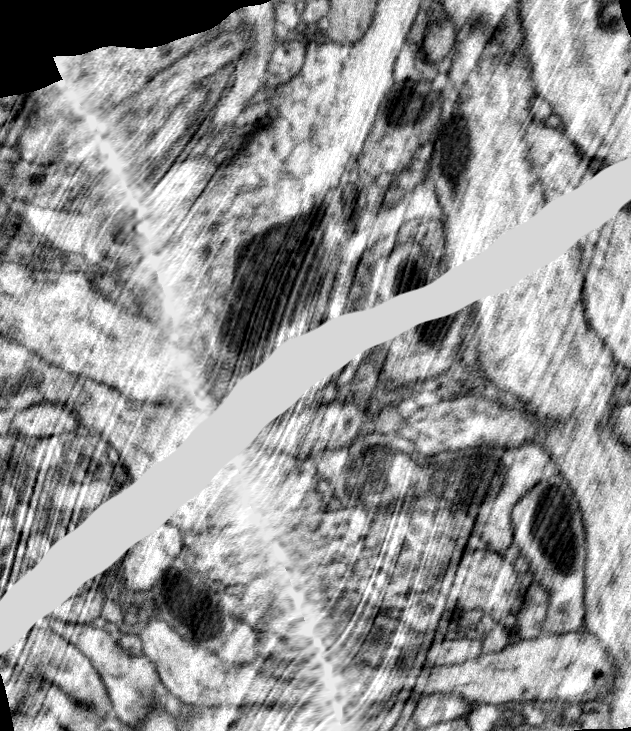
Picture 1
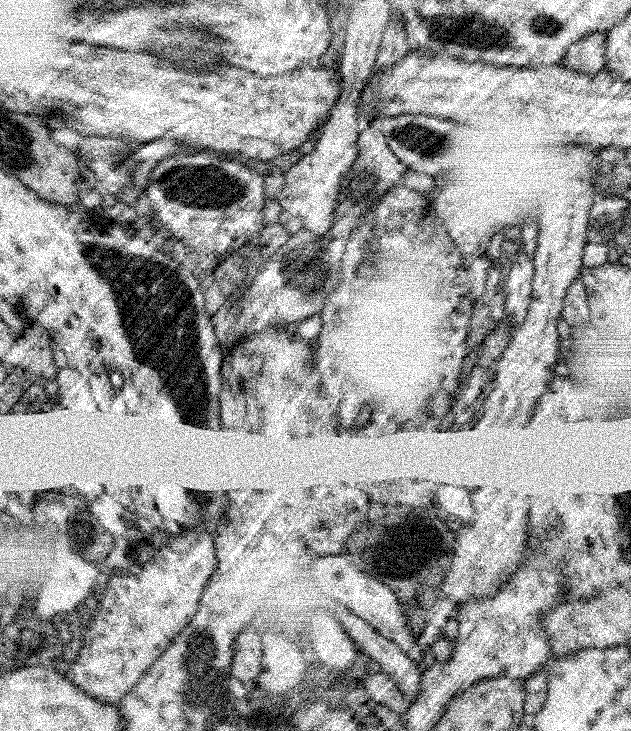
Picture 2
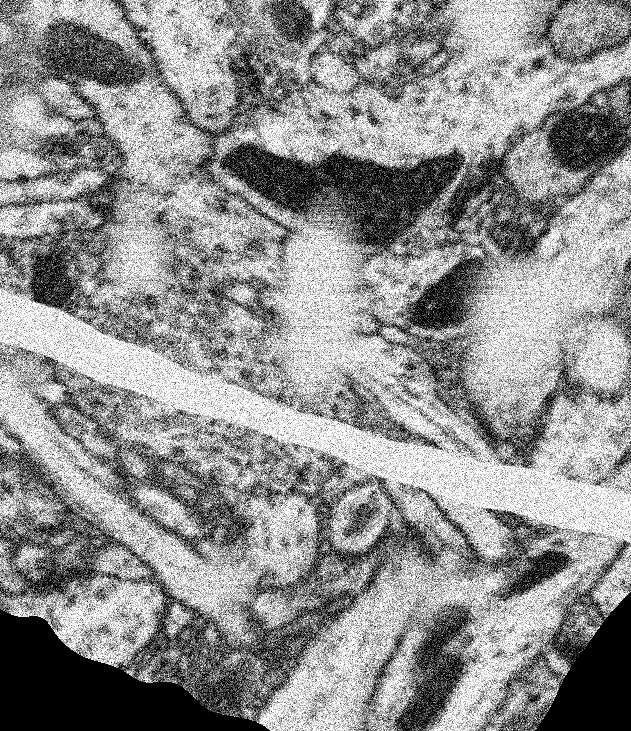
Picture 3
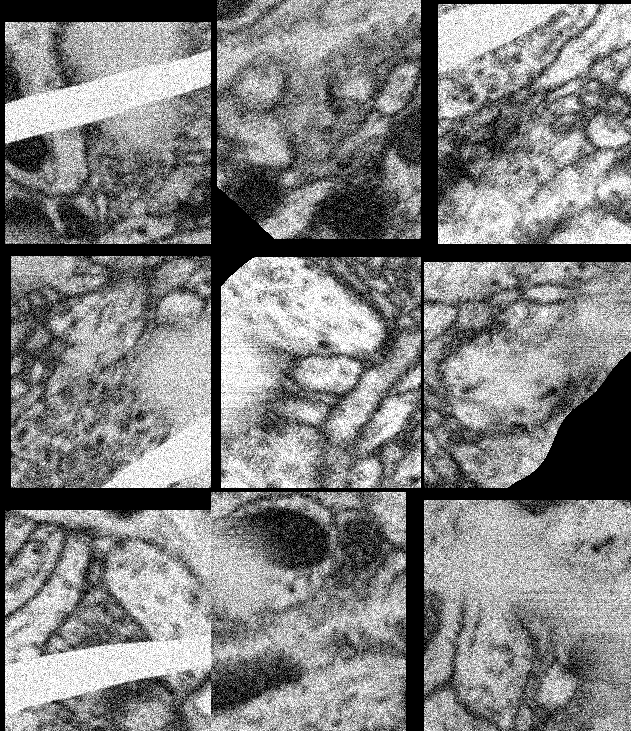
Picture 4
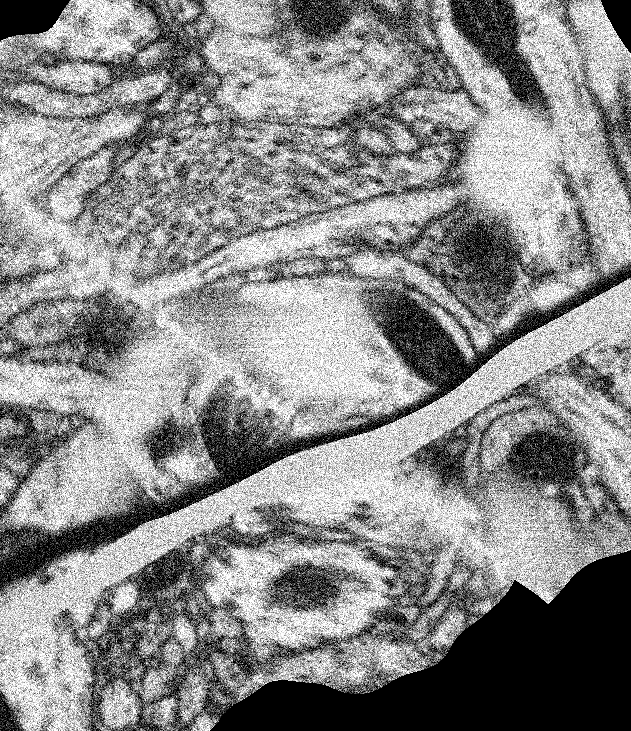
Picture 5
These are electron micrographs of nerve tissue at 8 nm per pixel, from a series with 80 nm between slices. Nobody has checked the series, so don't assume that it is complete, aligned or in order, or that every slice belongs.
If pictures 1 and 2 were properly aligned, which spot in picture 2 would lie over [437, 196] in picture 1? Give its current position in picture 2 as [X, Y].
[110, 139]

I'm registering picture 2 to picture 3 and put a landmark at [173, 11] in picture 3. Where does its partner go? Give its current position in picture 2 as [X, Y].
[131, 633]

